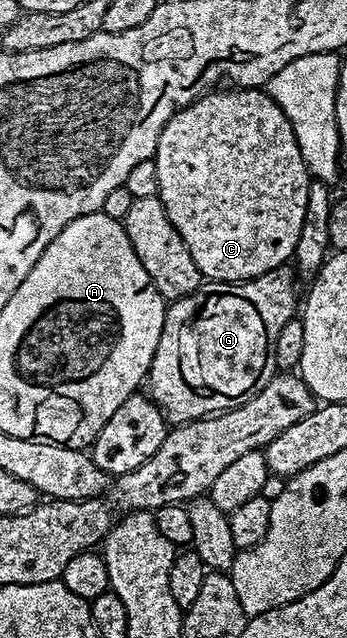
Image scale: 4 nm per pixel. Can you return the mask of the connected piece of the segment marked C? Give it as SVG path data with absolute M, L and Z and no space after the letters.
M216 89L214 92L208 92L190 106L186 106L185 109L177 110L161 132L154 157L159 181L157 196L163 202L163 207L173 228L177 228L181 240L185 240L204 279L213 282L247 282L250 278L260 278L265 272L276 270L277 267L292 261L297 248L297 240L301 236L301 224L305 220L305 204L309 200L309 188L313 181L305 160L301 156L301 148L297 144L297 136L293 132L291 121L285 116L285 112L281 112L281 108L271 99L271 95L267 93L266 89L230 89Z

